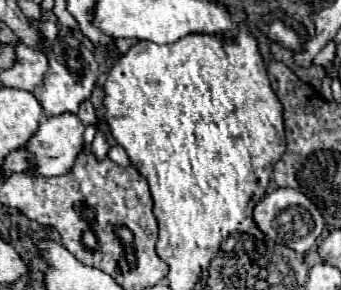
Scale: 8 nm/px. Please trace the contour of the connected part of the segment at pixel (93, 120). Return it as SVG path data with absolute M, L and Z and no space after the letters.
M85 100L85 102L81 104L79 118L81 118L81 122L83 122L85 126L89 126L89 124L97 124L97 116L95 116L95 110L93 110L93 106L91 106L89 100Z

